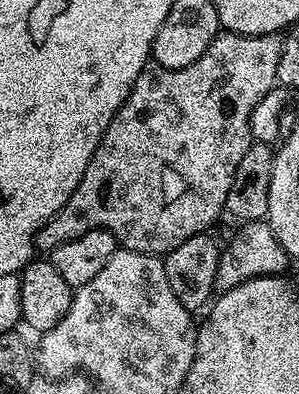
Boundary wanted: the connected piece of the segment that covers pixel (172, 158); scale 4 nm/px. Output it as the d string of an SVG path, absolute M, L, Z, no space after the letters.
M220 32L209 44L209 48L205 48L201 60L193 60L193 64L189 64L189 68L170 70L164 66L156 66L154 64L149 64L145 67L138 74L129 96L115 113L109 128L103 133L99 147L93 152L93 156L89 160L89 168L85 168L85 172L81 176L73 196L69 196L69 200L65 200L63 207L35 233L36 251L42 252L44 250L44 252L50 252L69 240L77 240L77 236L85 236L85 232L107 230L114 236L116 243L122 249L141 252L142 254L165 256L170 250L177 248L177 244L185 244L185 240L189 240L193 236L208 233L212 229L211 226L216 222L220 214L222 216L226 209L229 187L233 182L233 173L236 172L237 165L241 162L242 156L245 156L245 152L248 151L253 141L251 129L249 128L249 120L251 119L253 108L257 108L257 104L269 91L276 89L277 60L281 60L282 47L283 40L279 34L244 36L243 34Z

